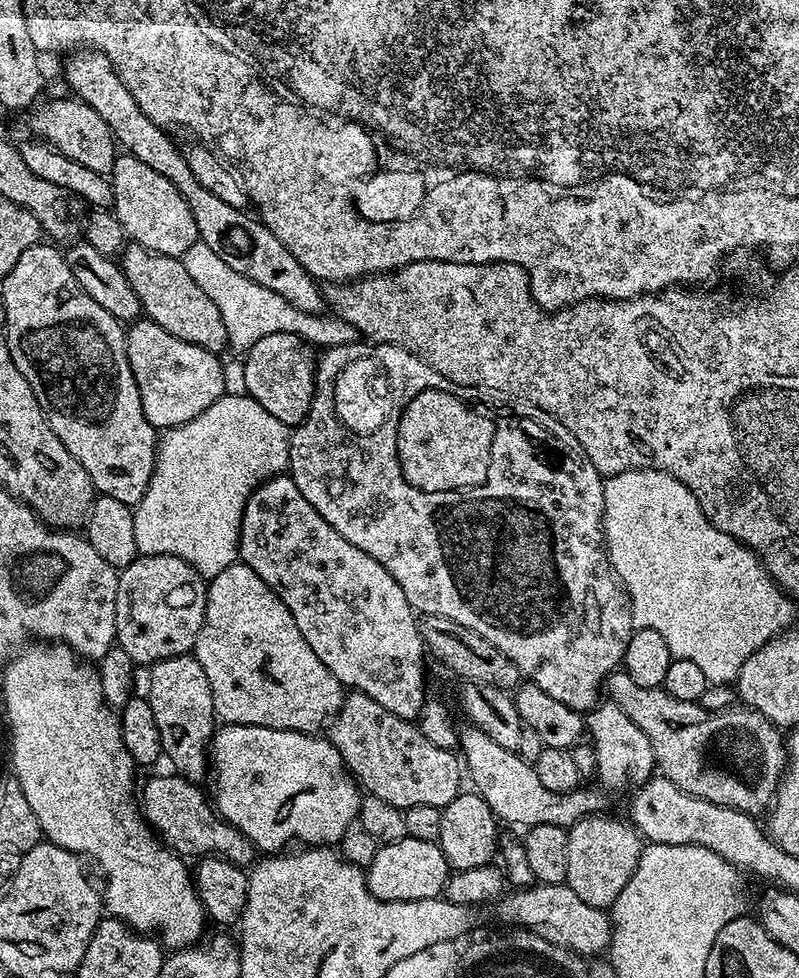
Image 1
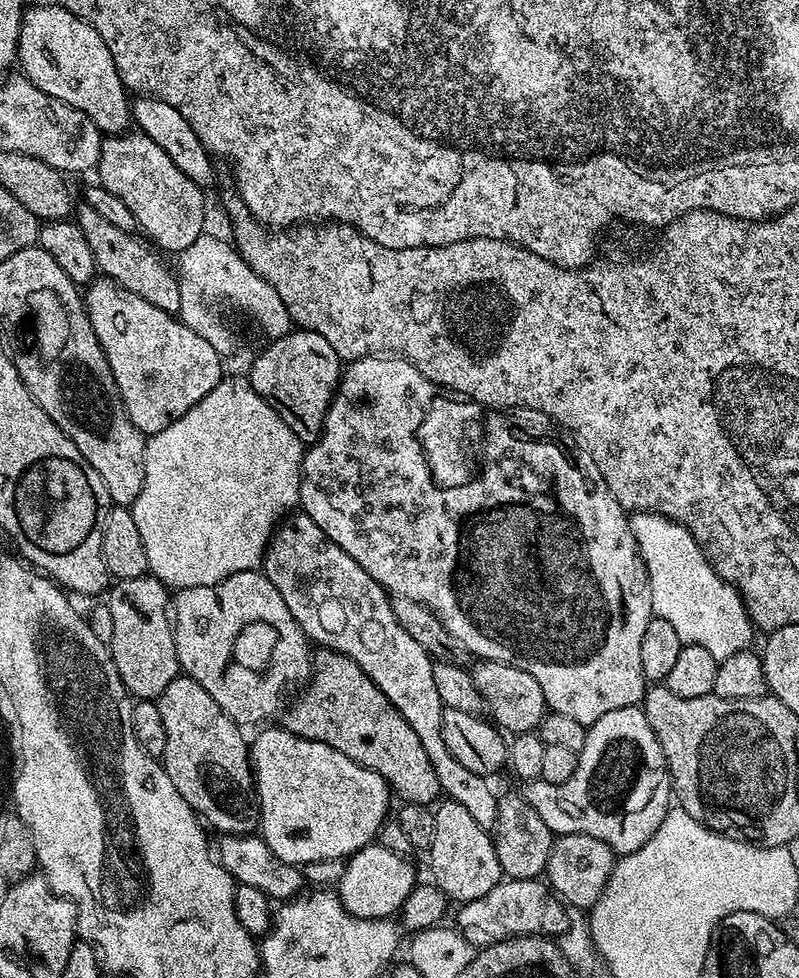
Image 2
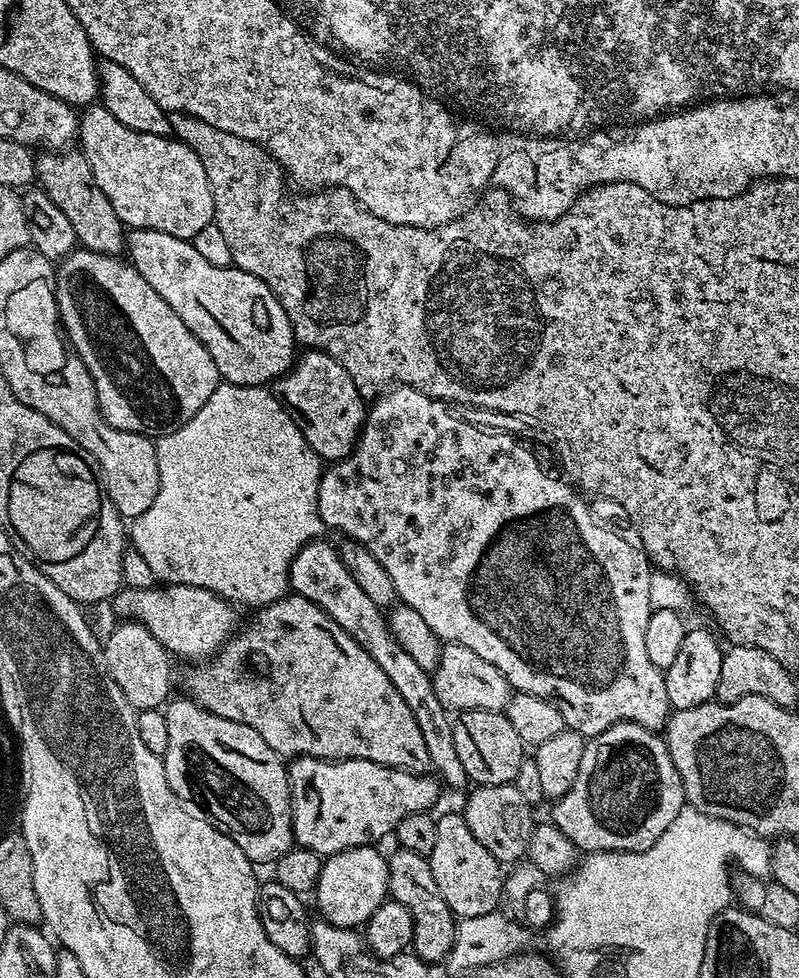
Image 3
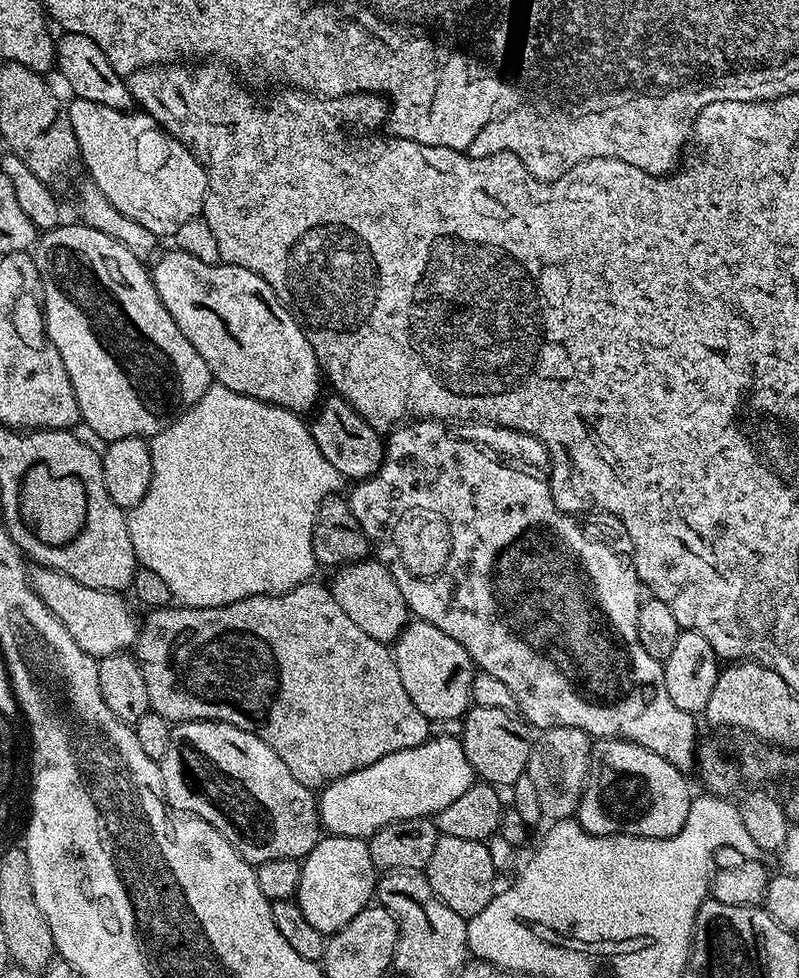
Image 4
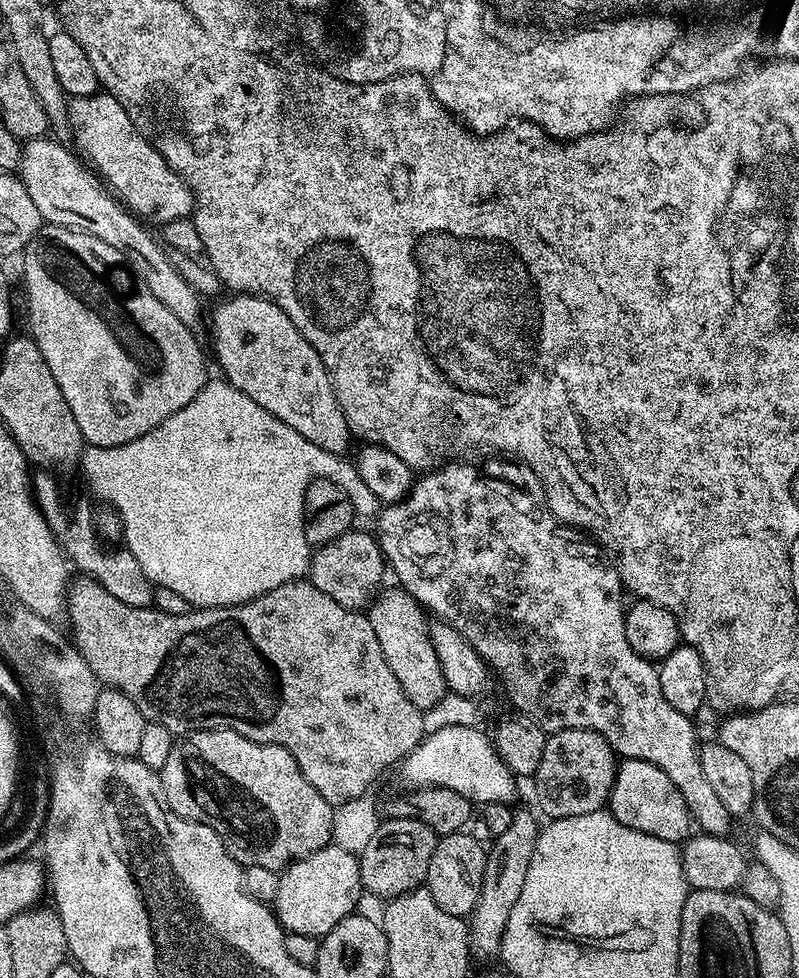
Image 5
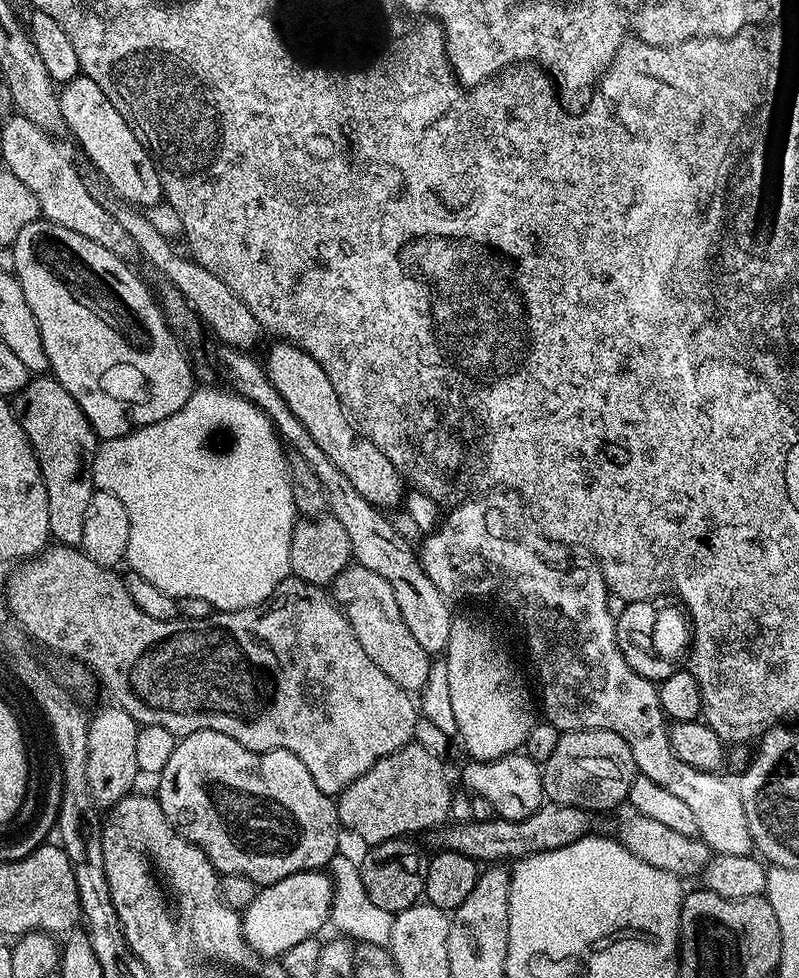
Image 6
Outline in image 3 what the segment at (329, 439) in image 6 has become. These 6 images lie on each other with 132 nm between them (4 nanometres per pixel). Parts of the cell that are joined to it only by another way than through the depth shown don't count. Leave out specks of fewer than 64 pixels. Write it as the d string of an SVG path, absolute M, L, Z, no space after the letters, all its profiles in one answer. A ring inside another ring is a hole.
M134 228L127 233L126 256L134 270L138 270L138 274L142 274L158 294L162 294L166 306L186 322L194 338L206 346L210 358L214 358L214 366L218 366L223 383L255 388L268 386L279 376L285 376L295 364L298 341L290 318L286 318L286 310L282 310L282 302L278 302L270 286L254 274L235 266L219 268L211 265L198 254L193 241L174 238L174 234L162 234L162 230L149 228Z

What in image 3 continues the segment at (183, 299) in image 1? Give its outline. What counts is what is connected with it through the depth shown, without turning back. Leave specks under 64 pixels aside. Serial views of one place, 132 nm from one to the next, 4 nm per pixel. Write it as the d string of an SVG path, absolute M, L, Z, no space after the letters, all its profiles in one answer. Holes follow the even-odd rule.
M48 150L35 157L36 175L39 187L66 214L70 226L74 226L76 243L81 248L89 248L98 254L120 256L126 248L126 228L121 224L118 214L114 214L114 206L110 206L110 198L102 194L98 182L94 182L94 174L90 170L90 162L83 151Z

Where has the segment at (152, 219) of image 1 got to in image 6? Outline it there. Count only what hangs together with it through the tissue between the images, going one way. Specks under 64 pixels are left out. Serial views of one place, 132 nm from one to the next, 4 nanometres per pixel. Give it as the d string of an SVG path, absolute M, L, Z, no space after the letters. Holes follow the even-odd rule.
M79 75L59 89L62 118L70 136L80 143L88 160L104 175L104 180L113 188L115 195L141 210L148 209L164 200L162 182L158 178L156 161L152 153L134 138L134 130L126 126L126 118L114 110L114 102L102 94L98 82L86 75Z

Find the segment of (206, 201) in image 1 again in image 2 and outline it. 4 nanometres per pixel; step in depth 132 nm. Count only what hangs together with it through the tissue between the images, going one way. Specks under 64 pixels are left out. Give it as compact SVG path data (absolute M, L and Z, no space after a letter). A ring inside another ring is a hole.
M54 2L36 4L24 13L20 31L19 71L34 82L38 90L46 90L50 98L58 98L74 110L82 110L98 126L102 134L123 134L133 123L130 93L125 88L118 66L98 30L70 10Z

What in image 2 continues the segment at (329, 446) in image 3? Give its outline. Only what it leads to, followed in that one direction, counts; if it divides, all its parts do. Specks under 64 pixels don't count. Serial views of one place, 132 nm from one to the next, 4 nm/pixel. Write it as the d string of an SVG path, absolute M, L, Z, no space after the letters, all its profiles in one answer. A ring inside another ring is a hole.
M291 330L285 336L265 344L265 348L257 354L252 369L246 372L246 379L254 386L254 390L258 390L262 399L280 415L282 422L286 422L286 426L290 426L290 430L298 434L302 443L311 446L324 432L324 419L332 405L332 397L340 387L342 375L340 355L334 350L334 346L330 346L330 342L326 342L326 338L322 338L322 334L307 330Z

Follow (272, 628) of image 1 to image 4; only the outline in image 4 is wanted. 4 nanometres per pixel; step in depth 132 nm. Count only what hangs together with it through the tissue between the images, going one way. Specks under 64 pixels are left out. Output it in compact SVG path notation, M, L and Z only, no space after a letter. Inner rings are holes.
M39 566L31 569L30 583L38 598L42 598L62 626L70 630L70 638L74 638L86 654L97 658L119 656L137 643L141 621L138 616L136 620L131 606L123 600L125 597L121 593L82 586L82 582L74 582L74 578L58 570Z

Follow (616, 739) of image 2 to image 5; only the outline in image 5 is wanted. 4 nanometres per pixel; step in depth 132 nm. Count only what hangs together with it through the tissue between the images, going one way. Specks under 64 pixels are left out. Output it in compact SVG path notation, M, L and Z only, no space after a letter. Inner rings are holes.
M621 759L617 763L614 786L608 795L606 808L614 818L618 818L618 822L622 822L622 826L630 826L630 830L668 840L674 845L689 839L694 828L678 786L666 778L666 770L660 770L645 760Z

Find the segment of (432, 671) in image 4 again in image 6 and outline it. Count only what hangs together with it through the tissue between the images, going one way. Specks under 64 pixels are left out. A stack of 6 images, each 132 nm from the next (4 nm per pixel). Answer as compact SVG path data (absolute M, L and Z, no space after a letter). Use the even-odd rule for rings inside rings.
M353 562L332 581L330 596L346 614L354 634L358 634L362 650L366 650L367 656L374 661L374 666L378 666L378 670L382 670L386 678L398 682L402 690L410 694L420 694L434 669L434 660L410 634L390 582L366 566Z

